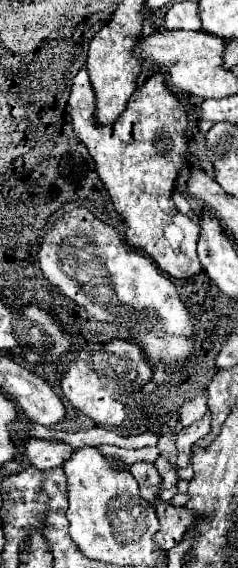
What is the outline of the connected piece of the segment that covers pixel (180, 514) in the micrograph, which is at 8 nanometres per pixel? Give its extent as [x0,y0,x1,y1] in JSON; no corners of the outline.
[153,499,197,551]

